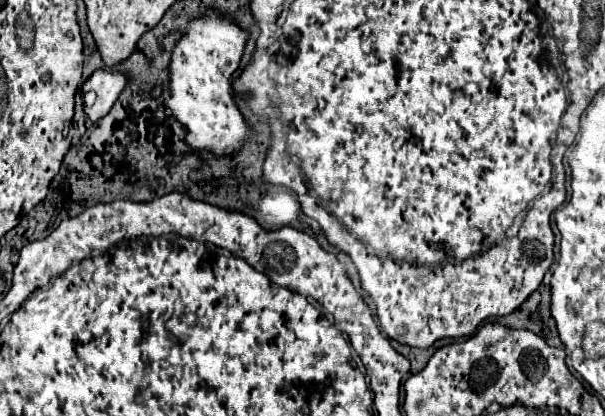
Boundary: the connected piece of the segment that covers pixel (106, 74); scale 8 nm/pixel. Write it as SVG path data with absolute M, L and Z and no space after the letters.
M97 69L85 83L83 83L83 93L95 91L97 101L85 109L87 117L91 121L97 121L109 113L113 103L117 101L119 93L125 89L129 81L129 75L123 71L111 71L111 69Z

